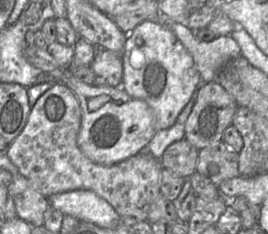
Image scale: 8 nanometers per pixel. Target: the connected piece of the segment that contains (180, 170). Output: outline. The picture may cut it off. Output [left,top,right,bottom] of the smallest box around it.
[160,139,199,178]

